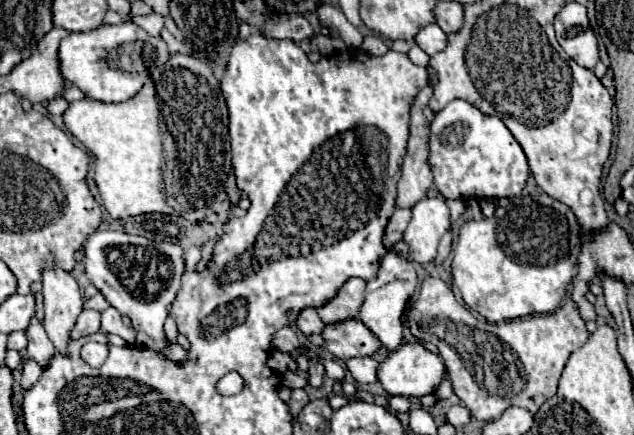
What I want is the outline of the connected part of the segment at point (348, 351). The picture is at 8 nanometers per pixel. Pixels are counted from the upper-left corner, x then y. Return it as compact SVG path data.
M360 320L330 324L324 328L322 336L326 340L326 348L340 360L350 360L354 356L374 356L382 346L372 330L368 330Z

